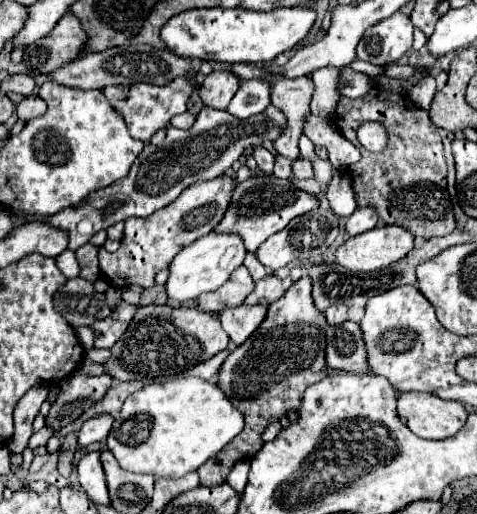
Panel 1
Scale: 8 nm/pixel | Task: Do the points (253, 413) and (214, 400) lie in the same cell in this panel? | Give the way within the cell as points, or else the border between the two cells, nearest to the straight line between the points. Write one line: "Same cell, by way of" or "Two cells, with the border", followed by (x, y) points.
Two cells, with the border (237, 437), (238, 433), (244, 429), (244, 415), (230, 403), (230, 400), (226, 397), (226, 394), (223, 394), (222, 389), (218, 387), (217, 383)

